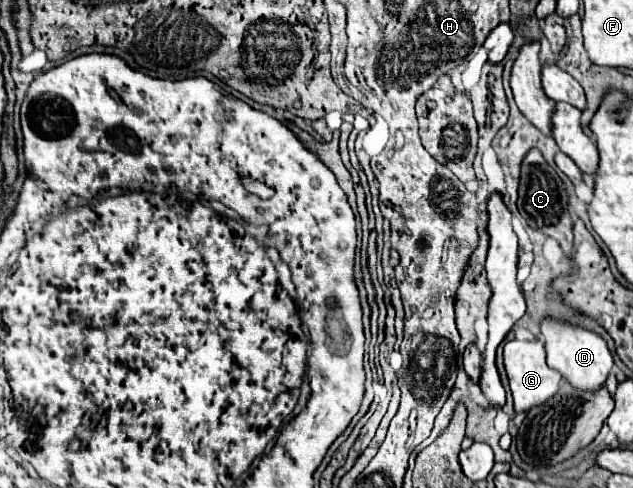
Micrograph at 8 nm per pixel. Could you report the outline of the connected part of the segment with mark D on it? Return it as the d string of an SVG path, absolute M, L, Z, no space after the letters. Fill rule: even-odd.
M544 321L542 335L546 341L548 367L560 371L562 379L566 379L572 387L580 391L598 391L606 383L610 371L614 369L614 361L606 347L606 341L600 335L560 321Z

